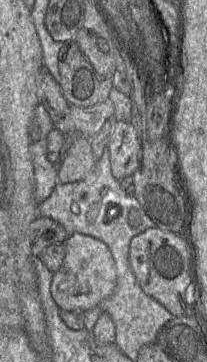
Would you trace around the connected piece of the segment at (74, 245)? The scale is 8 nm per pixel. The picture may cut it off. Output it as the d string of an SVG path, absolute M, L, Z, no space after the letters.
M73 233L67 237L64 246L65 257L61 267L53 274L51 295L59 309L85 312L97 306L113 293L117 279L115 262L108 246L104 242L88 235Z

